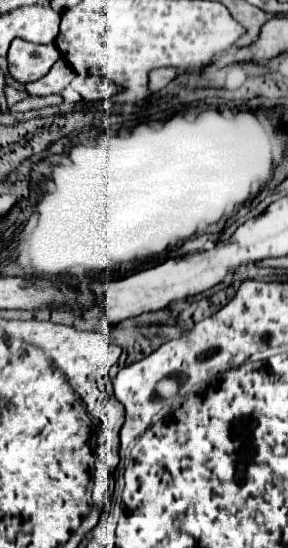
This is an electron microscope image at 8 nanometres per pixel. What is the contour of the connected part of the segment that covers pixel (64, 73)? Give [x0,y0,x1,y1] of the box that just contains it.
[26,60,74,96]

